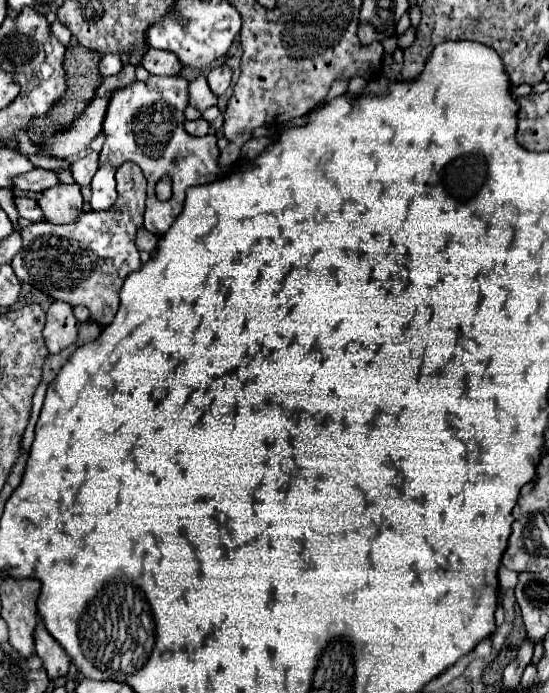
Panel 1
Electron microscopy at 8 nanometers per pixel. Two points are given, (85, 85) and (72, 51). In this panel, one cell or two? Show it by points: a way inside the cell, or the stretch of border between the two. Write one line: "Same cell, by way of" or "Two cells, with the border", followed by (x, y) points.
Same cell, by way of (90, 76)

